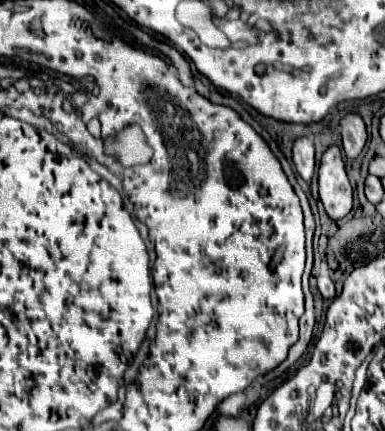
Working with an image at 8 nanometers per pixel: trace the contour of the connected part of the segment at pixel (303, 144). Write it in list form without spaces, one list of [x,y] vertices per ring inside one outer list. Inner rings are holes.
[[[300,136],[294,140],[292,144],[292,160],[294,160],[294,166],[298,170],[298,174],[310,182],[312,180],[312,174],[314,174],[314,144],[308,136]]]

